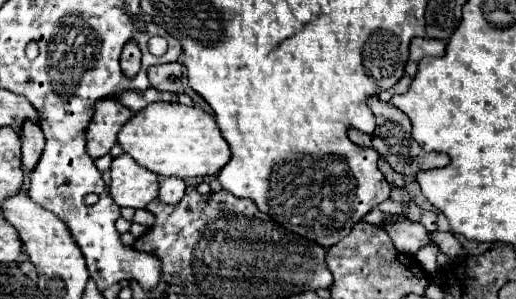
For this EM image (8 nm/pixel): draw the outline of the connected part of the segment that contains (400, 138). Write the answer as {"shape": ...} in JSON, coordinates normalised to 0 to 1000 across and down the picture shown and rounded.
{"shape":[[[731,321],[723,334],[715,334],[715,361],[723,368],[727,395],[731,395],[731,455],[711,455],[703,441],[692,441],[692,435],[676,435],[676,462],[692,482],[692,488],[707,488],[707,495],[723,495],[734,508],[734,522],[742,522],[750,535],[750,548],[781,582],[785,595],[800,595],[808,589],[816,569],[835,569],[835,562],[862,562],[870,555],[870,522],[862,515],[831,515],[824,502],[816,502],[816,488],[800,468],[797,455],[797,408],[793,395],[769,368],[762,348],[750,348],[750,341],[738,341]]]}

